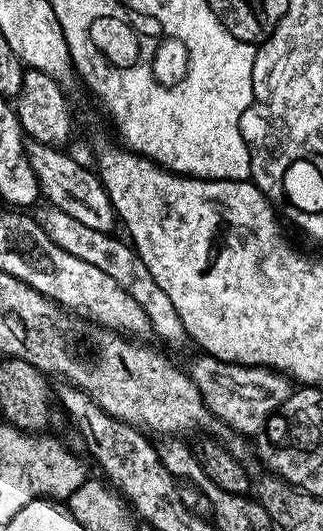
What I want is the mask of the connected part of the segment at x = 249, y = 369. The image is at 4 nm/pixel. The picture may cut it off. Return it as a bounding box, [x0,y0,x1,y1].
[187,356,291,435]

